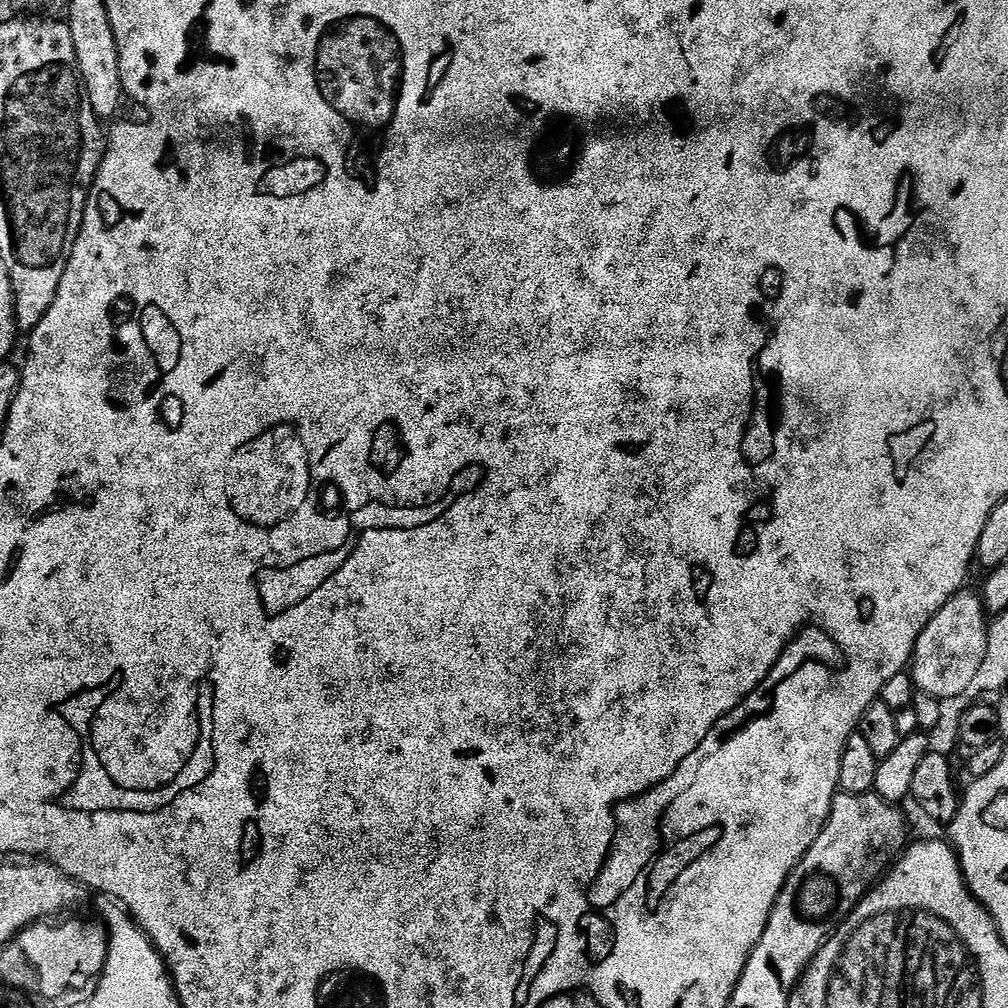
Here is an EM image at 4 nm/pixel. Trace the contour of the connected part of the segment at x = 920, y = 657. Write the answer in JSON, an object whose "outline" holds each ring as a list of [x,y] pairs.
{"outline":[[[963,588],[958,594],[952,596],[950,602],[946,602],[946,605],[942,606],[942,610],[927,624],[926,629],[922,630],[918,642],[915,644],[910,664],[910,675],[914,681],[915,689],[940,701],[952,700],[964,695],[970,688],[975,675],[978,674],[980,665],[986,656],[989,623],[983,597],[977,591],[974,593],[970,591],[970,588]]]}

